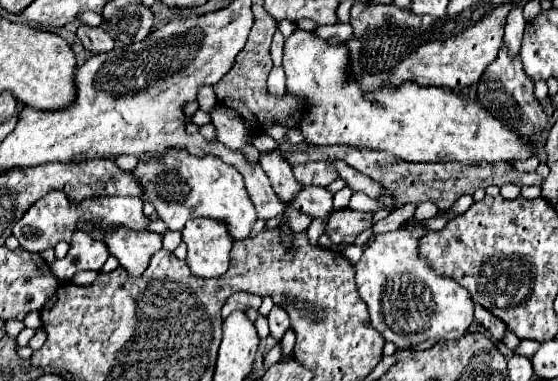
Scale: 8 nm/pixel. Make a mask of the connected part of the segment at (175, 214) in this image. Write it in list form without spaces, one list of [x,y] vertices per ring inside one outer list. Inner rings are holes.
[[[167,149],[147,161],[139,161],[131,175],[143,187],[143,199],[147,197],[147,201],[153,203],[159,219],[163,219],[171,231],[181,231],[185,221],[195,217],[217,217],[229,223],[233,239],[245,239],[257,219],[257,211],[247,195],[243,177],[217,155],[197,157],[185,149]]]

